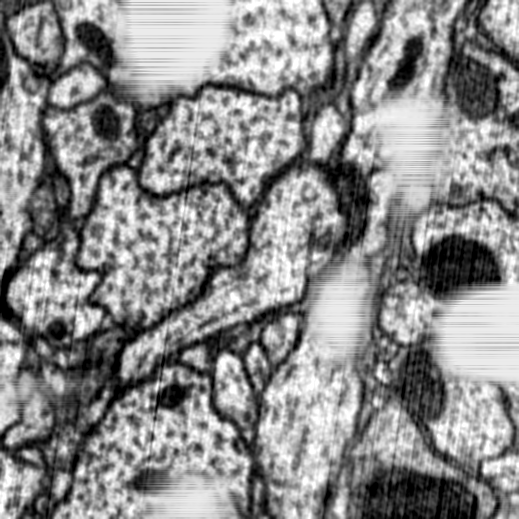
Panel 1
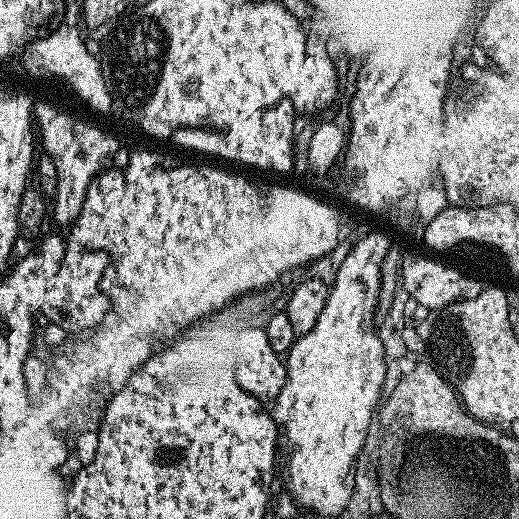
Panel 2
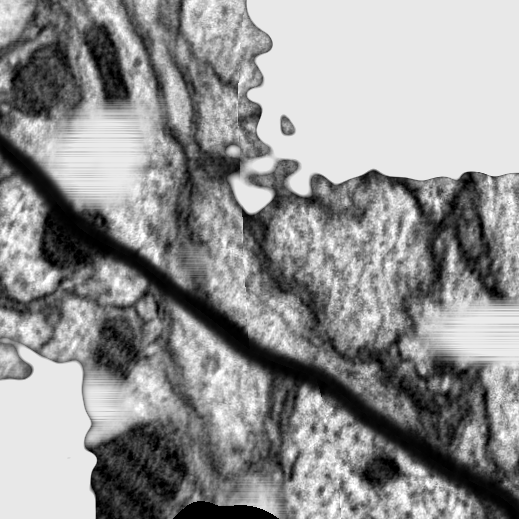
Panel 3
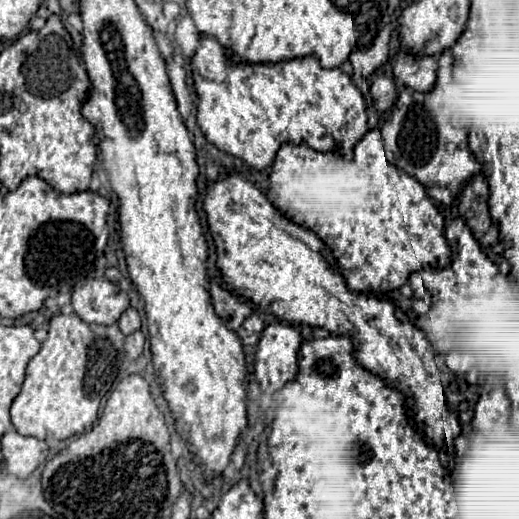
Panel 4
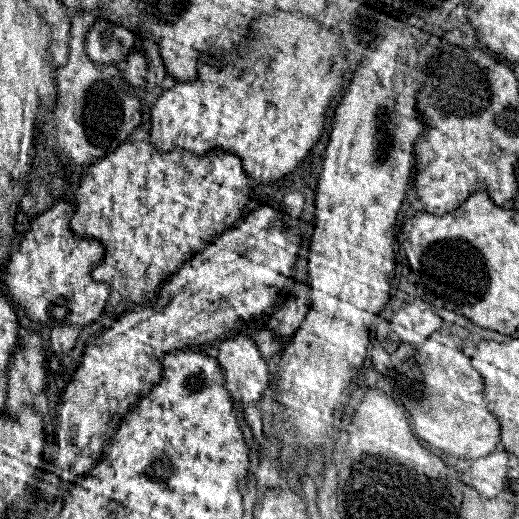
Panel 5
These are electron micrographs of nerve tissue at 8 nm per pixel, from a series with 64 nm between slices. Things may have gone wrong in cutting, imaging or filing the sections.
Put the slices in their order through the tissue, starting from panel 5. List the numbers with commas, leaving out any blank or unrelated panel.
5, 4, 3, 1, 2

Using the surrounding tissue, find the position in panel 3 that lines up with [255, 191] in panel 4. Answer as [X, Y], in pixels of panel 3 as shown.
[250, 238]

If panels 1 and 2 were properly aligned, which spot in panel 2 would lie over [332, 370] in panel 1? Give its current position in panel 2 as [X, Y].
[359, 331]

